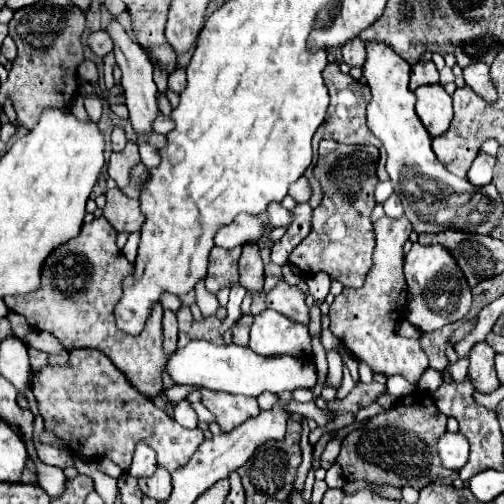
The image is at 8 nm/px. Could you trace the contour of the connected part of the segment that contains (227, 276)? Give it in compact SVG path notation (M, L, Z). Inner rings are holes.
M213 248L209 258L209 272L207 272L207 290L211 294L217 294L219 288L223 288L229 282L235 282L239 278L237 274L237 262L241 256L241 248L225 250L225 248Z

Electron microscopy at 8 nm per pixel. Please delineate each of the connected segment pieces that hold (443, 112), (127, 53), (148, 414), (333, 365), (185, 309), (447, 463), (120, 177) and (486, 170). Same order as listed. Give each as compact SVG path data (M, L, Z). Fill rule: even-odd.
M441 84L421 86L415 90L415 96L417 96L415 104L417 116L427 128L427 132L431 136L439 136L441 132L445 132L445 128L449 128L453 118L451 96L445 92L445 88Z
M115 20L107 26L107 32L111 34L111 38L115 42L117 66L123 72L121 86L123 86L123 92L127 96L129 120L133 124L133 130L135 130L135 134L149 134L149 132L153 132L153 122L159 116L159 104L157 104L159 98L157 98L157 86L153 82L153 64L149 64L149 58L143 52L143 48L137 42L133 42Z
M79 348L69 356L69 366L45 366L41 372L33 374L31 390L37 398L45 428L63 438L73 454L83 458L111 458L127 472L135 444L147 440L157 452L157 462L169 472L189 462L203 442L199 428L189 430L179 426L143 396L103 352Z
M337 350L327 352L327 360L329 360L329 384L337 390L343 382L343 360L341 354Z
M183 304L177 312L177 320L179 320L179 330L181 332L187 332L191 328L191 312L189 312L189 306Z
M445 432L445 434L439 438L437 448L439 448L441 464L443 464L447 470L459 472L459 470L467 464L469 444L467 444L465 436L461 436L459 432L457 432L457 434Z
M129 142L123 152L113 152L113 154L111 154L107 172L109 172L109 176L117 182L119 188L125 188L125 186L129 186L129 182L131 182L131 170L133 170L139 162L141 162L141 160L139 160L139 156L137 156L137 144Z
M479 152L467 178L475 186L487 186L493 180L493 168L495 168L495 156L489 156L485 152Z

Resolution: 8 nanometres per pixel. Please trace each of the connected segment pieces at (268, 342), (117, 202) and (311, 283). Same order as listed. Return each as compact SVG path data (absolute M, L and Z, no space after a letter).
M267 308L255 316L249 348L261 356L289 354L293 358L307 358L311 350L309 342L311 336L303 324L297 324L287 316Z
M111 188L107 194L107 206L103 208L103 216L113 224L117 232L135 232L143 226L145 214L141 212L139 200L125 196L119 188Z
M315 274L315 276L309 276L305 282L309 286L309 294L315 298L317 304L321 304L327 298L327 294L329 294L331 278L325 276L325 274Z

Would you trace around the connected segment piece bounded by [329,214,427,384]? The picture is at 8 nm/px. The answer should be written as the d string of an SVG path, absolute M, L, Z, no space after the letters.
M403 214L399 218L379 218L373 224L373 232L375 232L375 252L373 252L373 266L365 278L365 284L355 290L355 288L345 288L339 296L335 296L335 302L329 308L329 318L331 318L331 332L341 340L341 344L351 350L351 354L359 360L365 362L375 374L385 374L389 376L403 376L405 380L417 384L417 380L421 378L421 374L427 370L427 356L421 348L421 342L413 338L405 338L393 332L393 324L397 324L407 308L407 284L405 284L405 276L403 276L403 246L409 240L411 234L411 224L409 218Z

